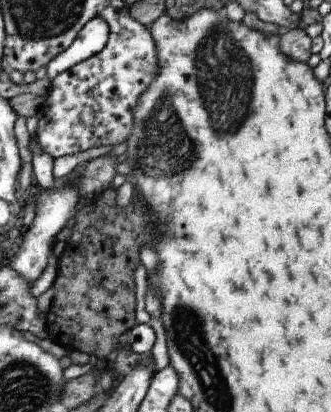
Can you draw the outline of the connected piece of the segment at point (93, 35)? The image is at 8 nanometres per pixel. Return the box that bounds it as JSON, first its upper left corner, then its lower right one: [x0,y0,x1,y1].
[46,17,110,81]

